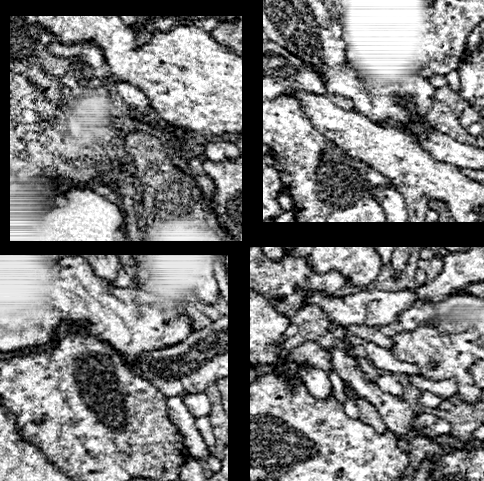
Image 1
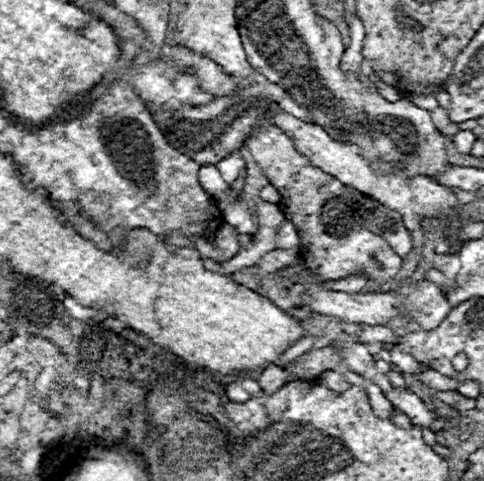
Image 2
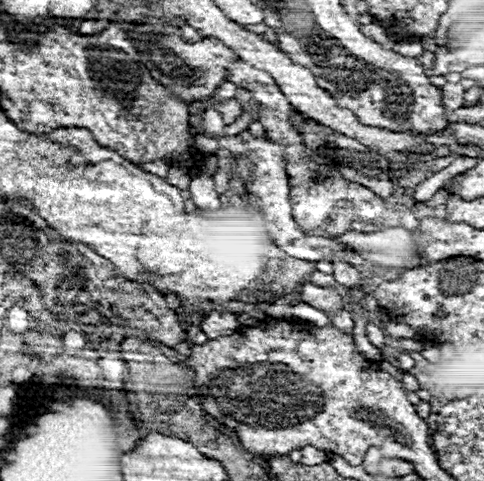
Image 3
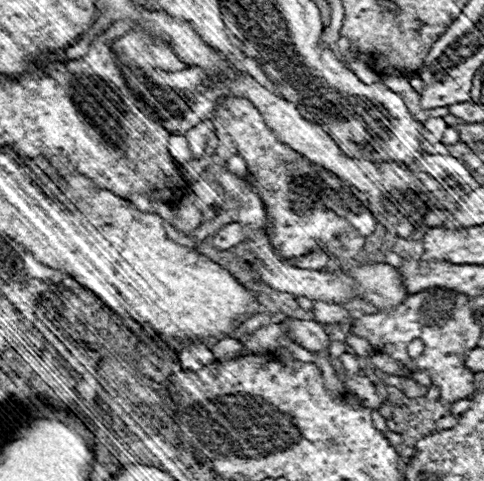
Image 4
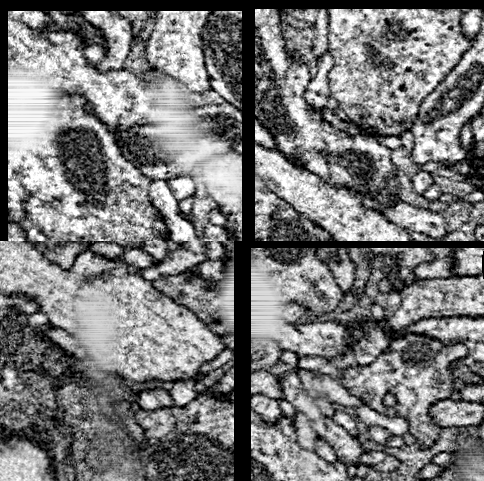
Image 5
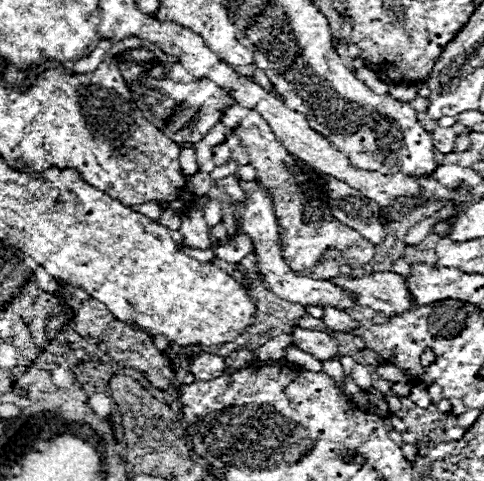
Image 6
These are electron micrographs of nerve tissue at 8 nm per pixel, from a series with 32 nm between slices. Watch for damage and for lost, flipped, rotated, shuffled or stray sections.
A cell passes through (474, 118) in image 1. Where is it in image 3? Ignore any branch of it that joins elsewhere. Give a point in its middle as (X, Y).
(454, 93)

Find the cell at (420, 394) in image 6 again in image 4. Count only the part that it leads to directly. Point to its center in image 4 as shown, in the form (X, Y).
(411, 388)

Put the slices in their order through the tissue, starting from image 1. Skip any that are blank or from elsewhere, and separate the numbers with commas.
1, 5, 2, 4, 6, 3

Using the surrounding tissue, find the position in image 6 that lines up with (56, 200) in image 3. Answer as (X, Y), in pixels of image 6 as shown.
(46, 239)

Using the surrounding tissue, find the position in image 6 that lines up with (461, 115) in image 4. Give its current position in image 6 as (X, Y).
(471, 124)

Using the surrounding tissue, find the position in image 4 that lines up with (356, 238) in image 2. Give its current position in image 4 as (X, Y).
(321, 217)

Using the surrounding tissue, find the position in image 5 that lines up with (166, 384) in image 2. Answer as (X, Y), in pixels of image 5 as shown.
(78, 384)

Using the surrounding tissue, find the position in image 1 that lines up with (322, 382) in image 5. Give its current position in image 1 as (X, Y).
(365, 349)

